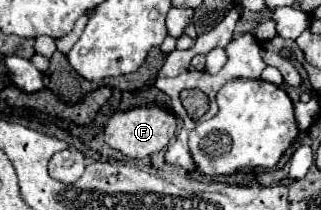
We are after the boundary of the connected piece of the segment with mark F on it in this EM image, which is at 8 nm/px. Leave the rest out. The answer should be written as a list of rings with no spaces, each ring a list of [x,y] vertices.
[[[161,105],[153,107],[135,107],[129,111],[119,111],[107,119],[107,125],[103,127],[103,139],[109,147],[125,153],[131,159],[143,159],[149,157],[161,149],[165,149],[171,141],[171,137],[177,131],[177,115],[169,113]]]

